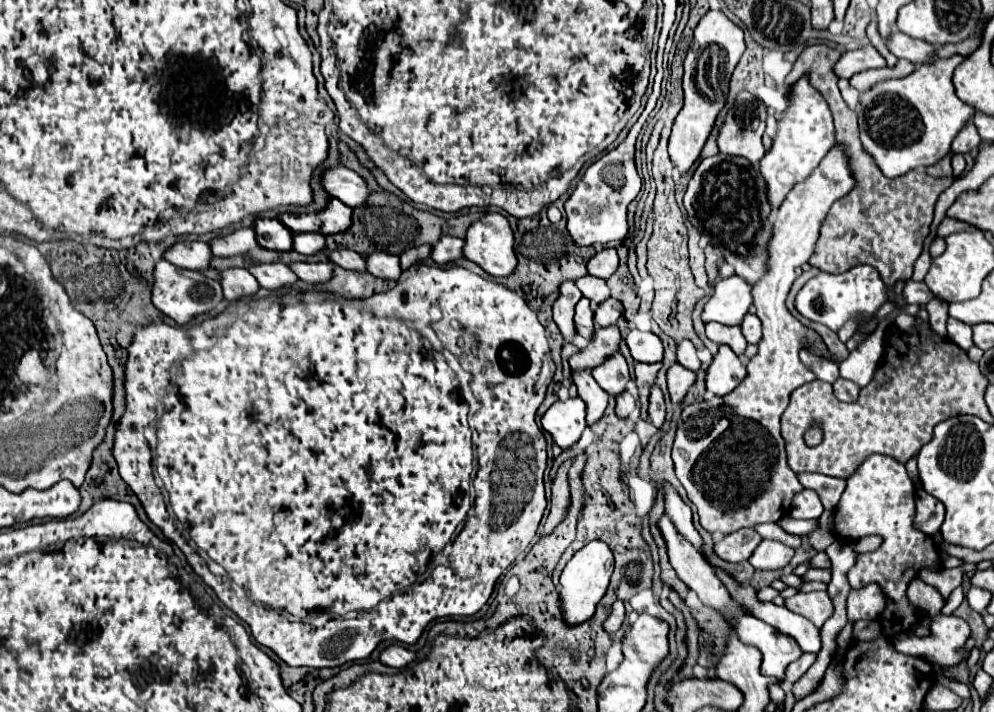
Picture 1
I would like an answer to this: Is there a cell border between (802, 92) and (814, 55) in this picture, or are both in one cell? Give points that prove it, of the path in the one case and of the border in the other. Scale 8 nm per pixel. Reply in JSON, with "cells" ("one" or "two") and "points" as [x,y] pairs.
{"cells":"two","points":[[786,97],[792,92],[793,86],[801,78],[806,77],[809,84],[816,88],[817,92],[823,96],[833,118]]}

